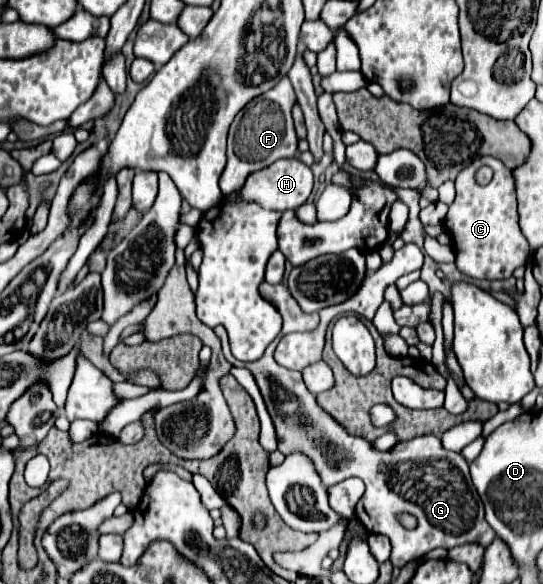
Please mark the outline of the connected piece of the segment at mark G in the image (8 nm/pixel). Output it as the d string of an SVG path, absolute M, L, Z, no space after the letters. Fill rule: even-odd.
M219 325L215 327L215 334L221 338L225 358L233 366L245 366L255 374L255 380L263 392L265 404L277 428L279 450L283 454L291 454L293 450L307 454L313 460L325 486L333 486L349 476L357 476L365 482L365 494L359 500L357 518L367 528L367 532L385 534L391 540L393 566L403 568L407 562L419 560L435 548L449 550L469 542L481 546L493 542L495 532L485 520L483 502L471 482L467 460L459 452L443 448L439 436L423 434L409 442L397 442L387 452L377 452L373 450L371 442L349 436L341 424L337 424L323 408L319 408L315 396L305 388L303 376L299 372L281 372L281 366L273 360L277 344L271 344L265 350L265 356L255 362L239 362L229 350L226 329ZM285 400L297 400L295 414L283 414ZM403 512L417 518L417 528L409 530L399 522L397 516Z

